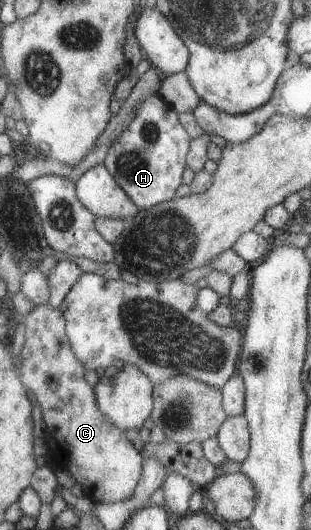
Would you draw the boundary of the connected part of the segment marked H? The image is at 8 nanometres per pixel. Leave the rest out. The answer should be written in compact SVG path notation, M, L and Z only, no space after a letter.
M153 94L138 103L136 114L109 146L102 164L127 197L142 210L175 197L189 146L190 137L179 124L176 113L161 96Z

